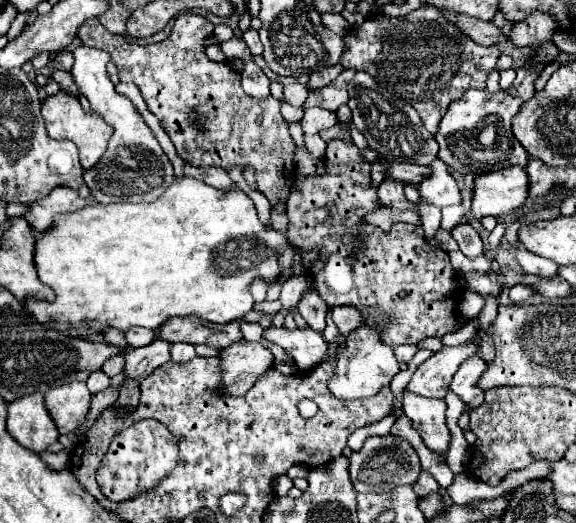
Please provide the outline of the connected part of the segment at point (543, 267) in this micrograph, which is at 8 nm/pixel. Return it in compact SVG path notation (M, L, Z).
M526 248L516 250L516 262L524 268L526 274L534 274L534 276L556 276L558 264L554 264L552 260L546 260L542 256L534 256L532 252L526 252Z

